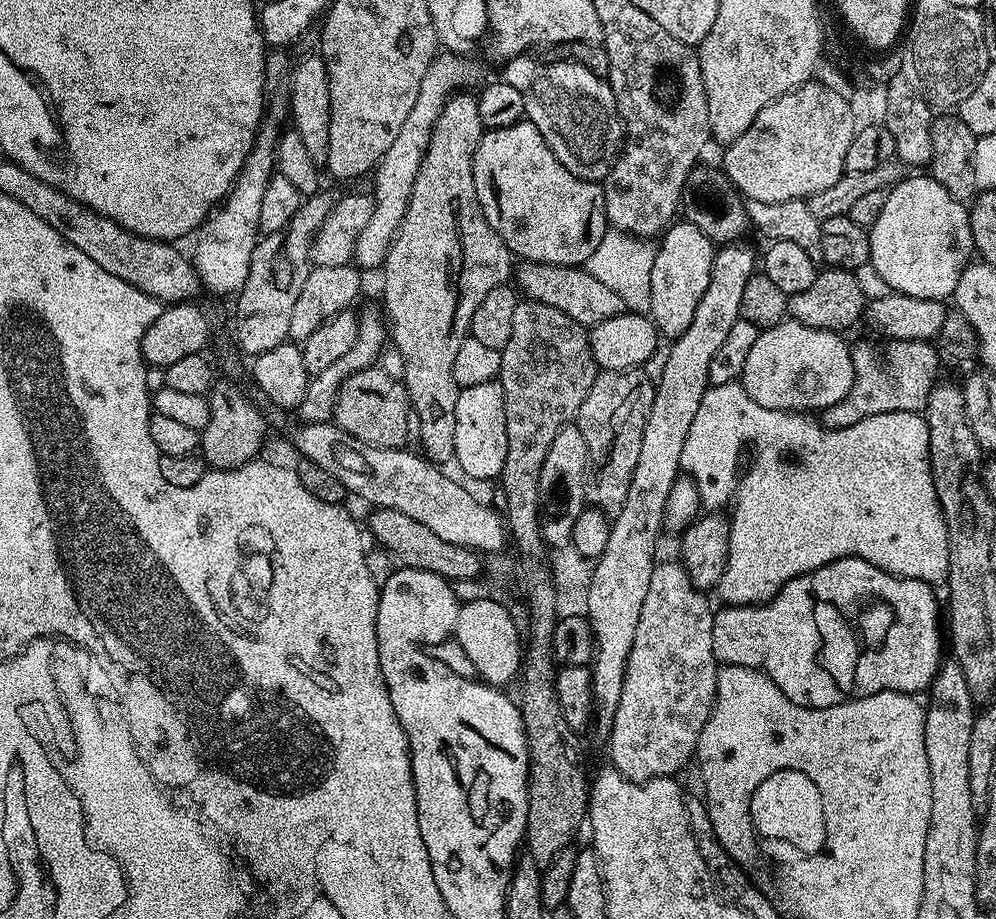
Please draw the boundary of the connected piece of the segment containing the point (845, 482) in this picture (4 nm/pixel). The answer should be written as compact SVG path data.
M739 382L711 385L702 394L702 402L698 402L698 412L694 414L694 420L690 422L690 430L682 446L680 466L686 473L687 479L696 483L700 503L705 509L723 509L720 507L724 504L724 496L730 495L732 487L736 484L736 455L739 454L743 444L752 444L753 448L752 469L741 478L740 485L736 488L736 505L733 506L732 512L730 511L728 561L718 585L718 593L720 592L721 598L724 599L723 603L731 606L733 604L762 604L773 600L786 582L805 576L807 572L813 572L847 556L856 556L859 560L870 562L876 568L881 568L883 572L889 572L892 576L904 576L907 580L921 580L933 586L943 585L948 579L948 535L944 515L936 497L932 466L928 461L930 434L923 415L919 412L874 414L863 416L861 420L845 428L827 430L823 423L816 421L815 424L808 416L811 415L779 412L775 406L754 402L746 394L744 385Z

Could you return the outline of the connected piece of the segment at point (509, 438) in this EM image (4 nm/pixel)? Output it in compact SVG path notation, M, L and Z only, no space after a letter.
M527 298L521 299L517 303L514 310L514 323L510 326L510 338L506 342L506 346L500 349L500 375L498 383L502 394L504 395L504 409L506 410L506 460L502 462L502 470L498 477L498 485L504 491L504 508L502 507L505 519L506 528L510 533L510 538L516 542L517 546L521 548L533 561L540 562L544 559L543 556L550 552L549 545L545 544L542 534L540 533L540 475L542 474L542 462L546 458L546 454L550 450L550 442L560 432L560 429L571 425L575 421L578 410L582 406L582 402L588 397L590 386L594 386L598 369L596 360L592 356L592 351L588 346L588 332L585 325L574 322L574 318L570 318L566 314L562 314L562 310L554 310L554 306L546 306L537 300L530 300Z

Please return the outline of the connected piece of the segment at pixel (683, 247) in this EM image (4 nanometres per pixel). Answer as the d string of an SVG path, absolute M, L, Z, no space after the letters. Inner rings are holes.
M687 222L673 223L659 237L654 266L650 270L650 319L661 337L681 336L694 319L694 310L710 286L714 245L698 226Z

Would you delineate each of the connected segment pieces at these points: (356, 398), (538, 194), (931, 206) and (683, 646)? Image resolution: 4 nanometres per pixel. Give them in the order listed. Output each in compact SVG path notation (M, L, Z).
M364 368L341 382L336 393L334 422L345 434L358 438L363 444L372 444L375 448L403 448L408 428L410 432L408 391L401 381L390 378L383 368Z
M521 122L509 128L485 131L472 159L472 173L476 197L486 214L486 222L490 222L513 257L521 261L557 264L563 268L587 265L590 254L598 250L598 242L602 242L610 230L603 187L597 181L580 180L570 174L570 170L554 158L550 146L546 146L533 124Z
M931 175L911 176L885 195L881 213L867 229L868 258L891 291L944 302L947 296L955 297L958 278L966 267L964 255L973 251L968 212Z
M657 563L650 574L650 584L646 590L646 598L642 598L642 612L638 614L638 628L634 630L634 640L628 651L628 661L624 667L624 681L622 682L622 694L618 698L618 710L614 710L612 719L612 731L607 733L608 748L612 751L611 767L615 768L628 780L641 781L653 780L659 776L675 777L676 771L689 759L693 759L696 744L700 740L702 730L712 713L712 704L716 701L716 674L718 671L718 661L714 654L714 607L707 600L705 593L699 588L695 588L692 580L688 576L683 563L676 564Z

